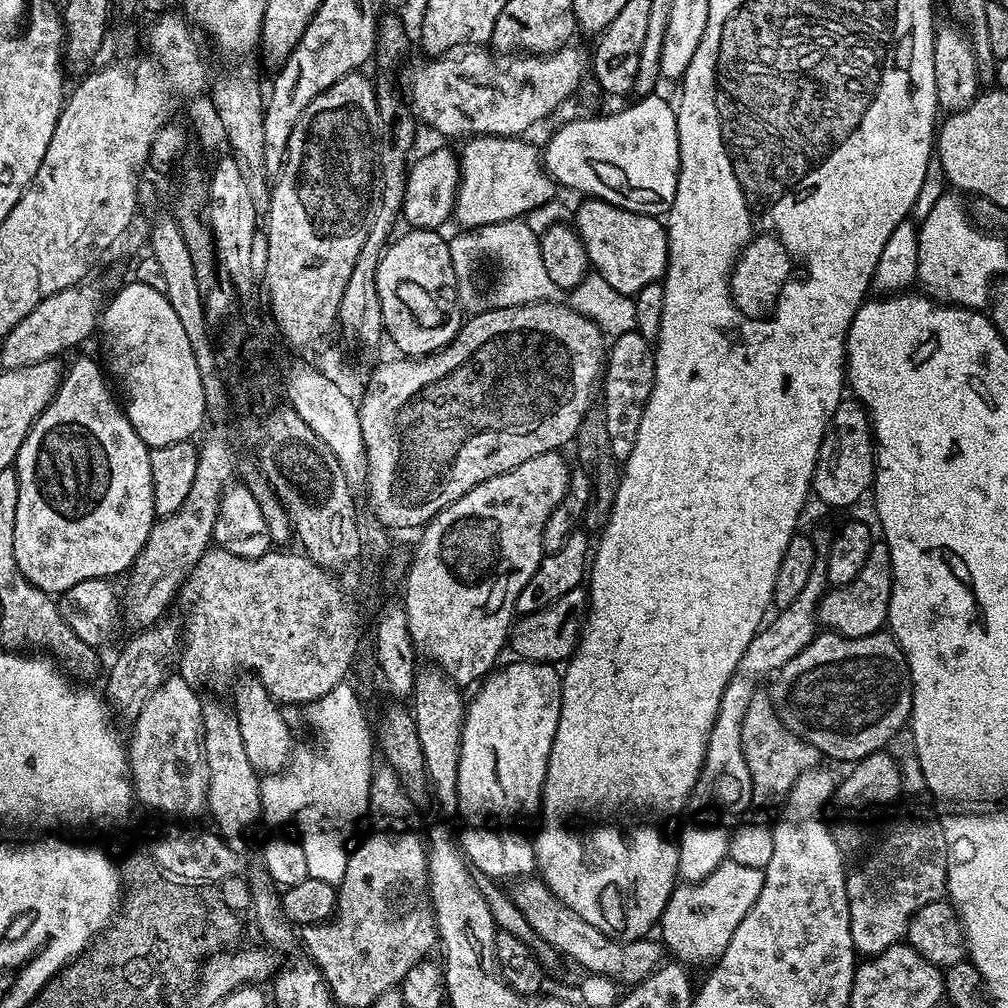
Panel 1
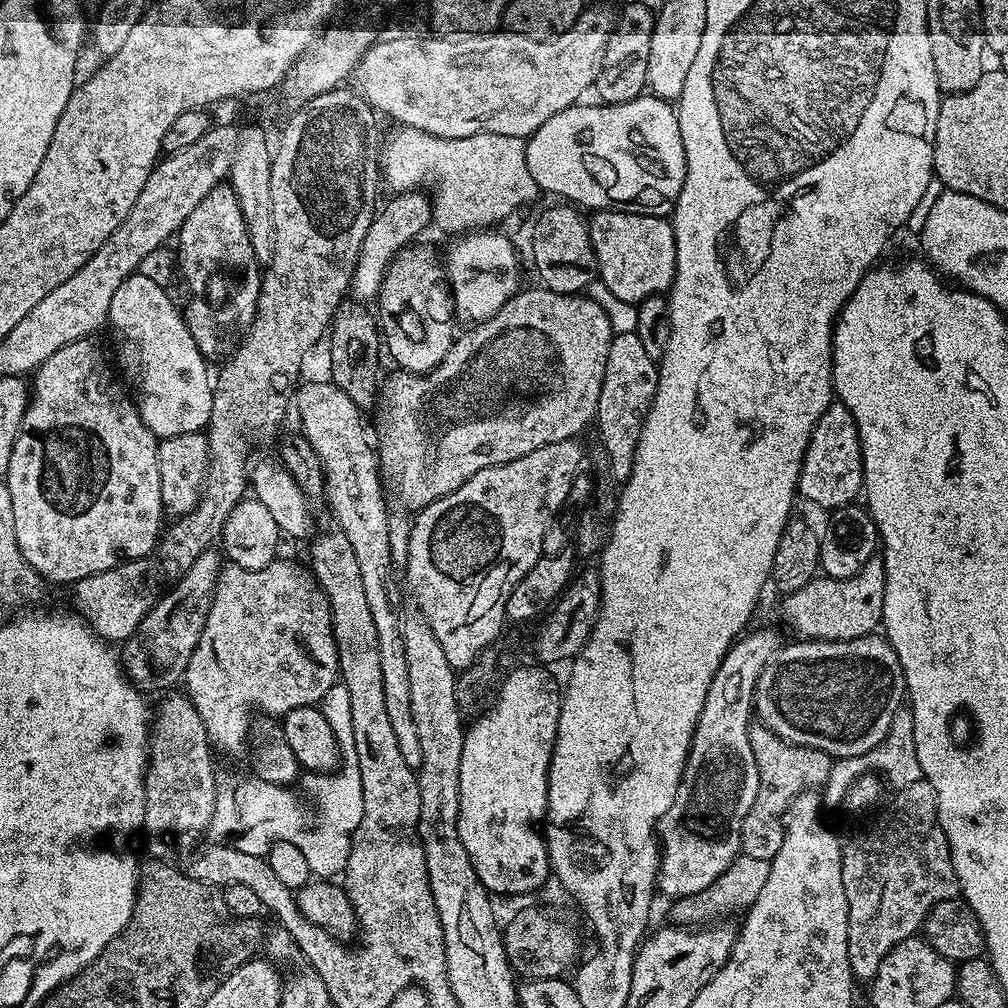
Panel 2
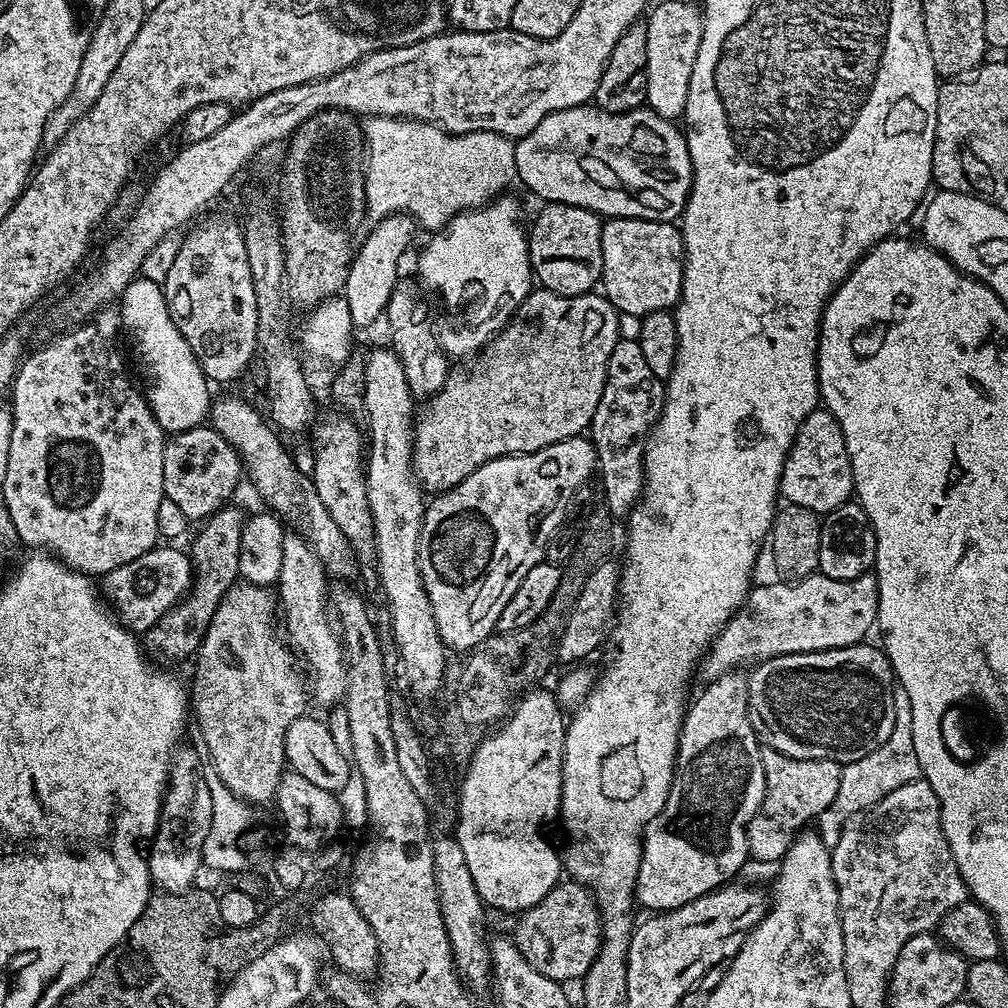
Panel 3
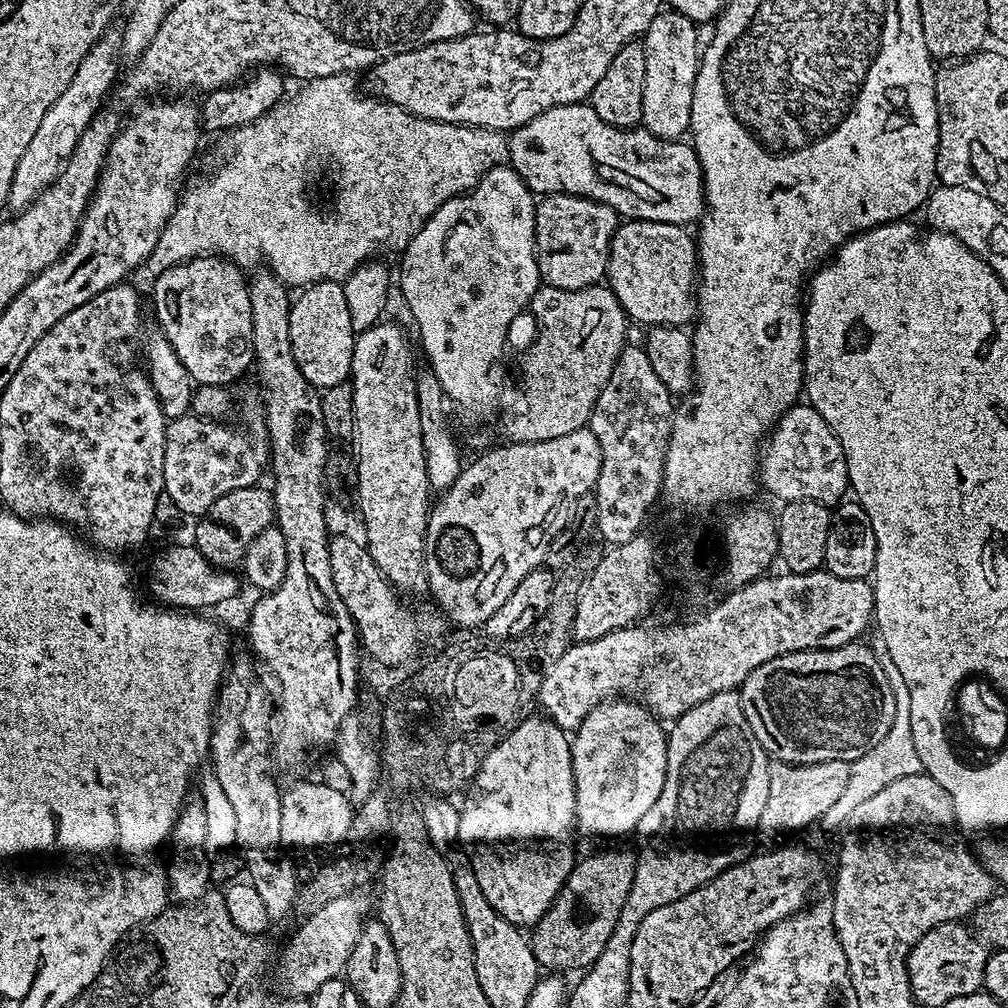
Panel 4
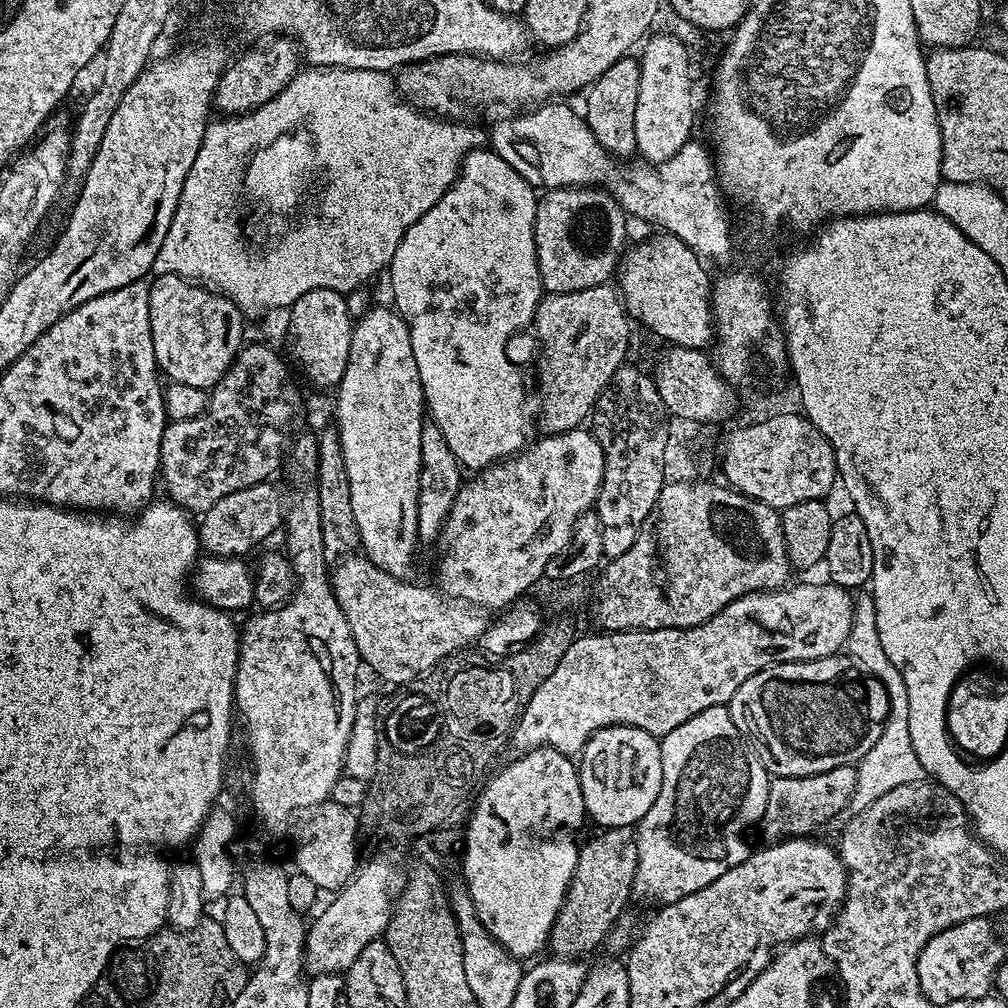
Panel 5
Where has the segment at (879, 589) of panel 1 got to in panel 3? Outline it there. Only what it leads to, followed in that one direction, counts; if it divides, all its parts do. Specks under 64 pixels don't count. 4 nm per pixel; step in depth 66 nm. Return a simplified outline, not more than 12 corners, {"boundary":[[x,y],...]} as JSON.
{"boundary":[[875,575],[753,587],[699,665],[859,644]]}

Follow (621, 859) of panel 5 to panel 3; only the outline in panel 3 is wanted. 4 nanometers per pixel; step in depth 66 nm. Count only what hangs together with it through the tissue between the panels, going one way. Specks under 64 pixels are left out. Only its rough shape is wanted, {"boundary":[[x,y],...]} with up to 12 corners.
{"boundary":[[561,879],[519,913],[538,974],[579,981],[604,926],[587,884]]}

